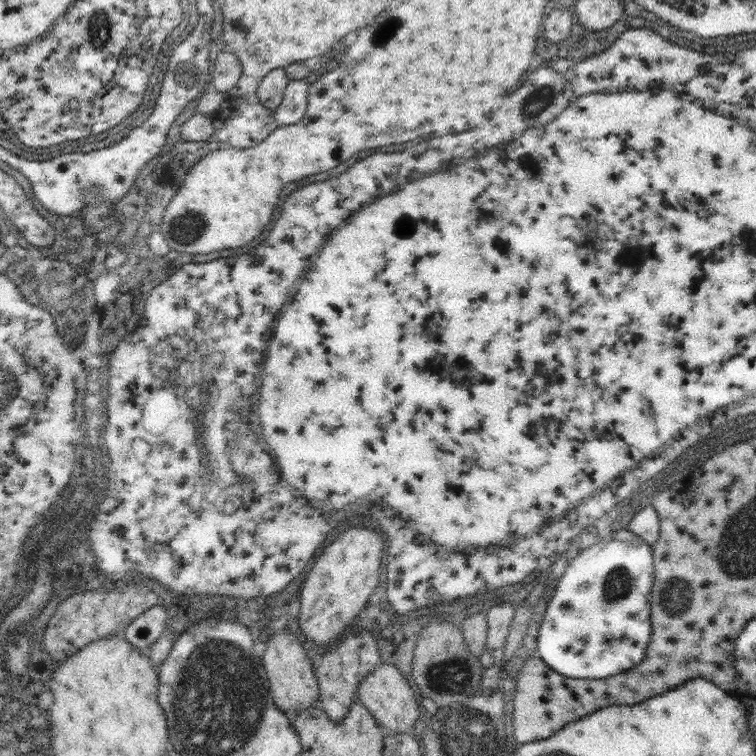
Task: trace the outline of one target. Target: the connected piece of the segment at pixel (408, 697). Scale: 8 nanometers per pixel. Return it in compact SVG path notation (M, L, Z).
M379 664L371 674L365 676L365 680L359 684L357 700L365 706L365 710L389 736L409 734L409 730L413 730L415 720L419 720L421 714L421 706L417 706L417 700L413 698L413 690L409 688L403 674L391 664Z

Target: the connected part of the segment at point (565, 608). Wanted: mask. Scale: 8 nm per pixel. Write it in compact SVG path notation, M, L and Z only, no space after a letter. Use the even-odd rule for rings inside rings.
M629 528L615 530L609 540L597 542L565 568L537 634L537 652L541 660L567 678L607 678L617 672L629 672L645 658L651 638L651 588L653 588L653 556L651 546Z

